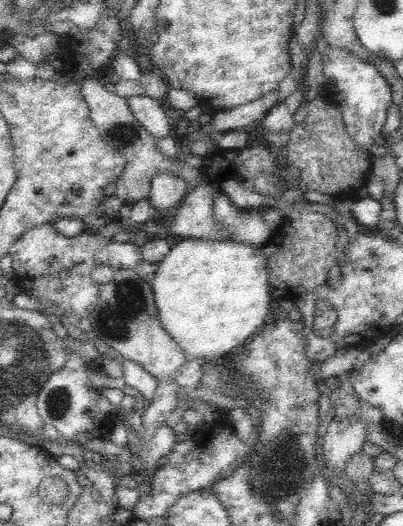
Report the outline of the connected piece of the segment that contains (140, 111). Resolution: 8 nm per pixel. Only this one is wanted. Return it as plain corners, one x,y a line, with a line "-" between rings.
137,95
127,99
130,109
139,124
155,138
172,135
170,118
167,118
161,104
151,96

